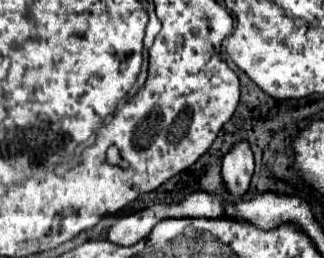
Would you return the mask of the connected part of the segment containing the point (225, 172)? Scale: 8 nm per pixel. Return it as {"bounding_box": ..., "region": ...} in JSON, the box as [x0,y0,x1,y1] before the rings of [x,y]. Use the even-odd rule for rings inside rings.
{"bounding_box":[222,141,254,195],"region":[[[238,141],[222,159],[222,177],[234,195],[242,195],[250,187],[254,171],[254,155],[248,141]]]}

